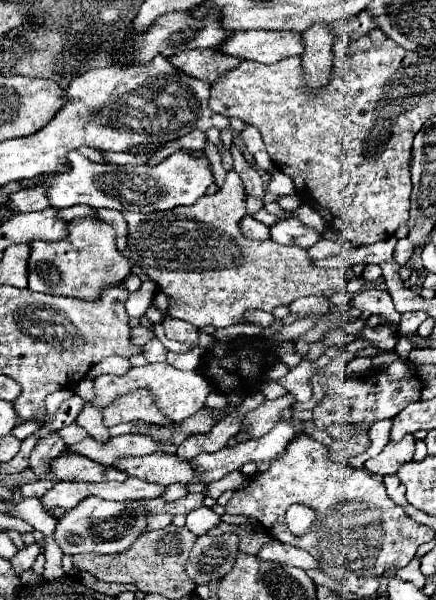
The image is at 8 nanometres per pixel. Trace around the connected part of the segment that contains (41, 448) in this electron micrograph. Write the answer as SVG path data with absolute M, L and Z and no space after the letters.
M50 433L44 439L38 439L32 455L30 455L30 469L34 471L36 477L42 477L50 471L52 461L58 459L58 455L62 455L62 449L66 445L62 443L62 439L58 439L56 433Z

